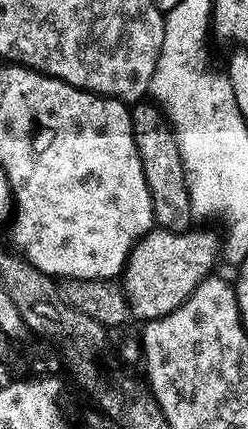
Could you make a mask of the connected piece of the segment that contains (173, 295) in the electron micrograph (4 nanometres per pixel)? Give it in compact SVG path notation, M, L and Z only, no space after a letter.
M199 230L188 234L152 232L137 243L123 273L123 289L136 321L138 318L141 324L148 324L171 316L187 304L194 292L216 271L213 269L217 266L217 258L219 262L222 257L222 243L207 231Z

